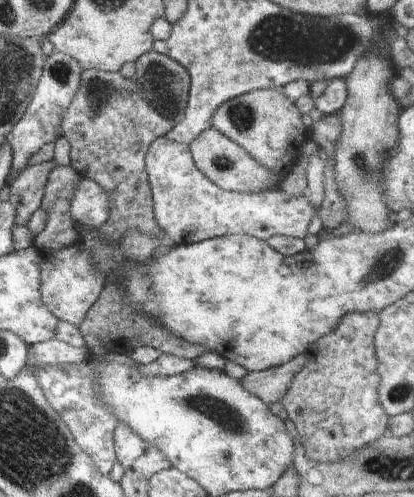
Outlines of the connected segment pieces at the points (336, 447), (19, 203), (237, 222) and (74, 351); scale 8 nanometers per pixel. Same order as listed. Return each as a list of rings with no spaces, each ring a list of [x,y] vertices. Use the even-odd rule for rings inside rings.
[[[350,312],[346,316],[342,316],[342,320],[336,324],[336,328],[328,334],[328,336],[322,336],[309,350],[304,354],[306,356],[306,363],[300,372],[298,372],[294,379],[292,380],[292,386],[286,390],[286,395],[282,398],[280,402],[283,407],[282,409],[286,410],[288,414],[288,419],[294,423],[296,426],[296,432],[298,432],[298,438],[300,438],[300,444],[304,448],[305,458],[310,458],[313,462],[318,462],[318,464],[328,464],[328,462],[340,462],[344,460],[346,456],[354,454],[356,450],[368,446],[370,442],[378,440],[380,436],[383,436],[388,433],[388,416],[386,412],[382,410],[380,402],[378,402],[378,382],[380,378],[377,372],[376,354],[374,346],[374,338],[379,326],[379,317],[376,312]]]
[[[53,159],[50,162],[28,166],[16,180],[8,184],[10,187],[9,204],[12,204],[16,210],[18,226],[26,225],[34,212],[41,207],[48,176],[52,168],[56,168],[57,165]]]
[[[166,136],[156,138],[145,157],[146,171],[152,194],[154,219],[158,226],[166,232],[168,244],[174,246],[198,243],[199,241],[210,240],[210,236],[235,236],[247,235],[258,240],[268,241],[272,236],[281,235],[286,238],[298,238],[305,240],[308,236],[308,227],[312,217],[316,214],[307,194],[290,198],[279,188],[260,193],[242,193],[226,191],[210,182],[194,163],[190,153],[190,146],[172,140],[166,140]]]
[[[51,339],[30,345],[30,352],[34,356],[34,364],[45,363],[48,366],[73,365],[88,358],[89,349],[85,346],[74,347],[66,342]]]

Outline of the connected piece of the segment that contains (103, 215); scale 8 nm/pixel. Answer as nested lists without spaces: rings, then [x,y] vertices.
[[[81,177],[67,205],[71,219],[86,228],[101,228],[108,220],[108,196],[92,180]]]

